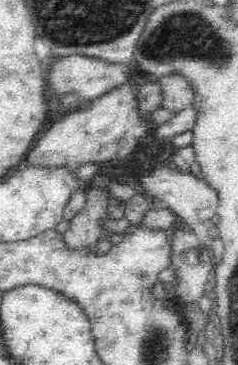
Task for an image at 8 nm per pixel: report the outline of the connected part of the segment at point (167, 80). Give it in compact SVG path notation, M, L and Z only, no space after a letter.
M171 72L156 79L163 93L163 105L161 107L173 110L177 113L193 103L194 88L189 79L179 72Z

